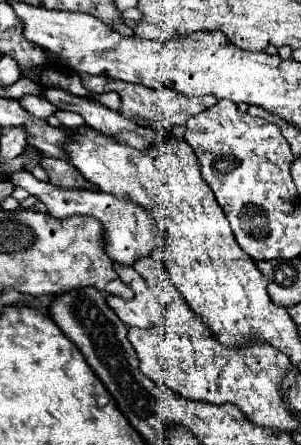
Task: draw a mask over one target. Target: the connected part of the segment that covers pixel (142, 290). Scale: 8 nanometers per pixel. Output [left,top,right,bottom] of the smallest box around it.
[106,263,150,329]

